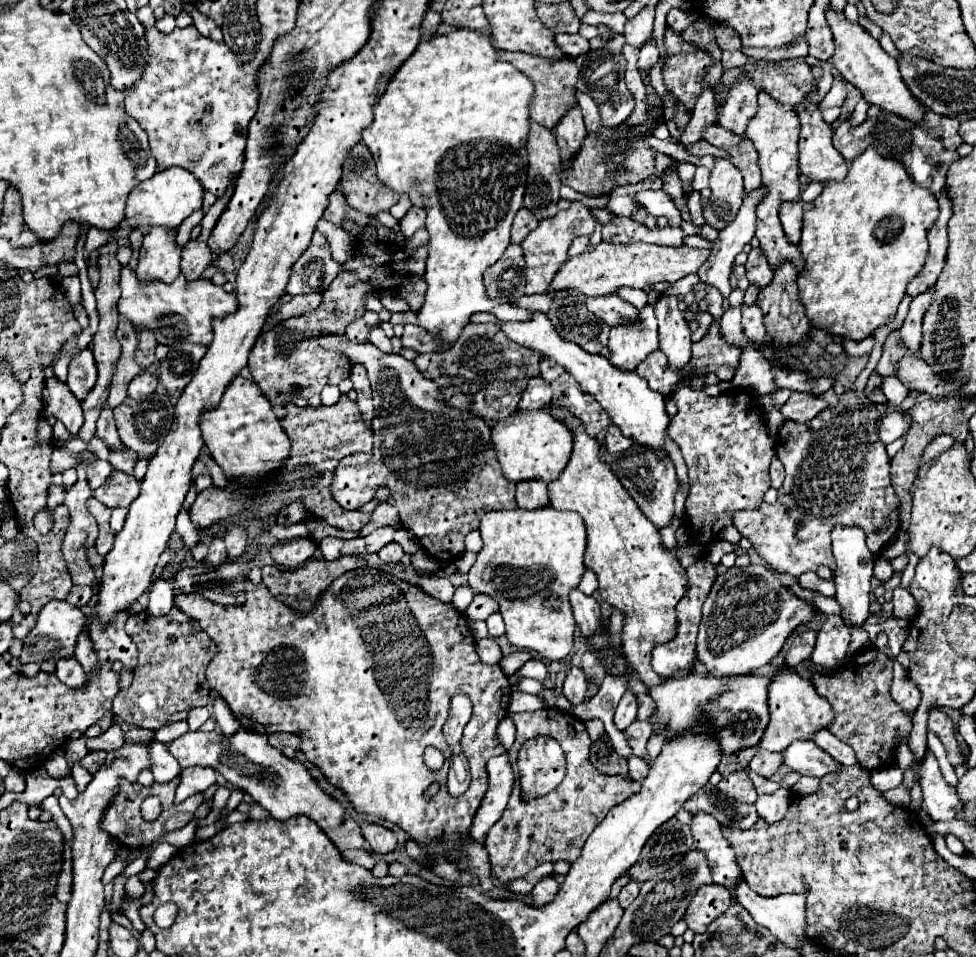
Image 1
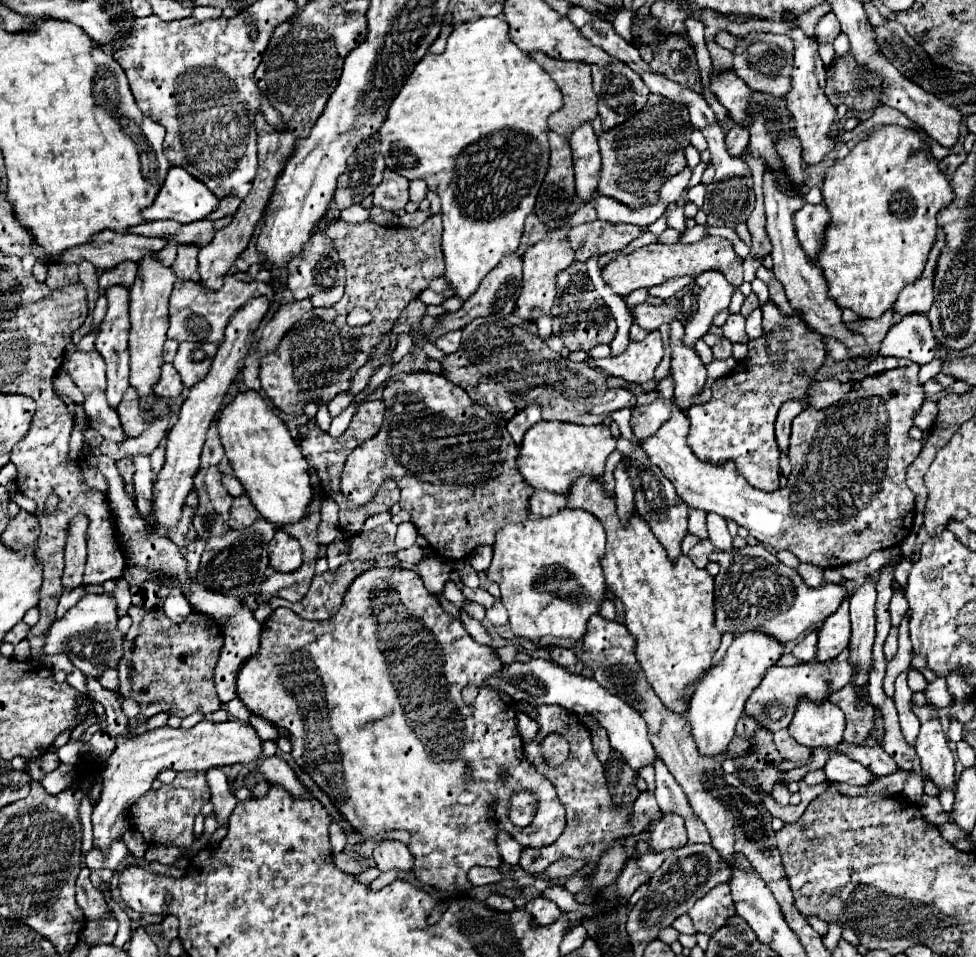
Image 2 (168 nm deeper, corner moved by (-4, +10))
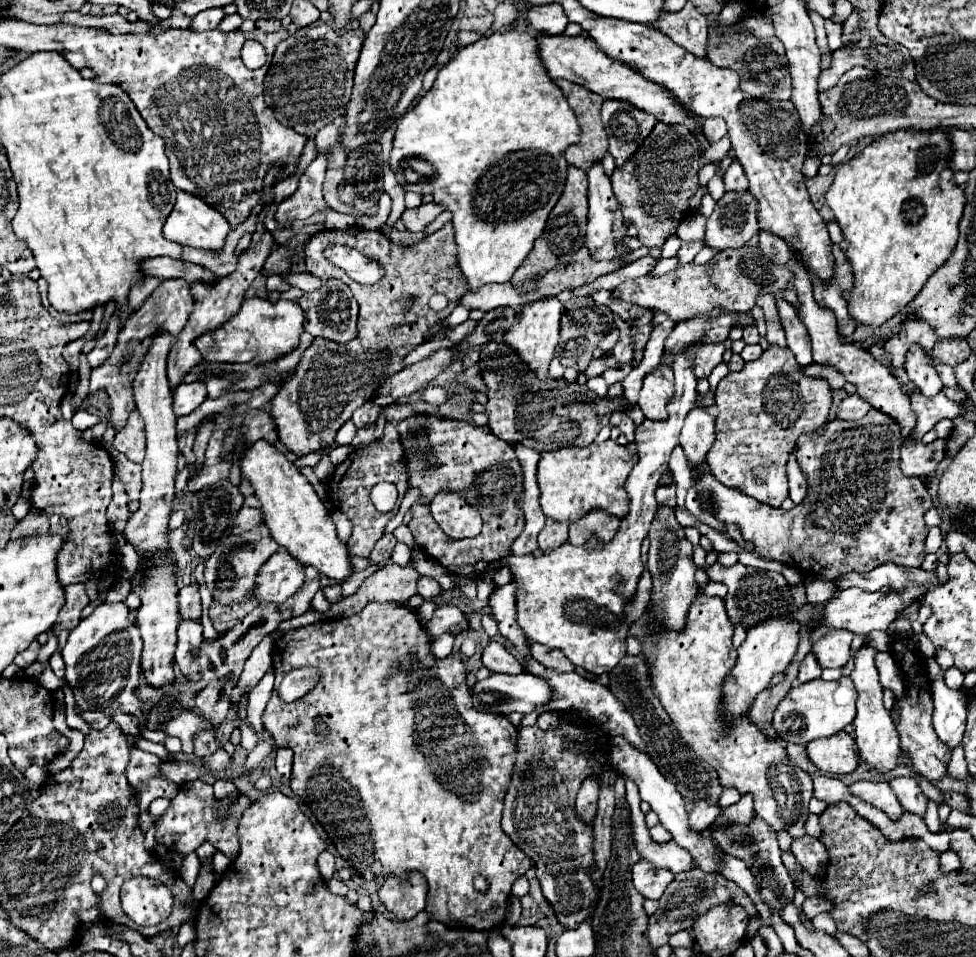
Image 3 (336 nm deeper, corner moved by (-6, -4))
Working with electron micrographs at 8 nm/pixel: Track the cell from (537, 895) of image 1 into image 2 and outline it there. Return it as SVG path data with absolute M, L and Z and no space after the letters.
M538 896L530 904L526 904L526 912L532 916L534 926L548 926L560 918L558 906L554 902L546 900L544 896Z

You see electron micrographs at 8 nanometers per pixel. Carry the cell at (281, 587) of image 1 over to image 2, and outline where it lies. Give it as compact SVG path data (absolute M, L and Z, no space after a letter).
M396 554L372 556L372 558L366 560L366 562L362 562L362 560L358 560L358 562L344 562L334 574L332 574L332 572L326 572L326 574L316 576L316 580L312 580L312 586L310 586L308 594L306 594L300 602L294 602L294 604L292 604L292 602L286 602L286 600L282 600L282 598L272 598L272 600L270 600L270 606L272 606L272 608L280 608L280 606L290 608L290 610L294 610L298 616L302 616L302 618L306 618L306 620L326 620L326 618L332 618L332 616L338 612L338 608L342 606L344 594L346 594L346 590L350 588L350 584L354 582L354 578L360 576L362 572L370 570L370 568L402 568L402 564L400 564L400 560L396 558Z

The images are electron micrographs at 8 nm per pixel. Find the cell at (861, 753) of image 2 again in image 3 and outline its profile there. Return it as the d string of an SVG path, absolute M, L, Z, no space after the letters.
M896 776L892 780L888 780L890 788L894 790L894 794L898 796L900 804L904 810L914 812L918 816L924 814L926 810L926 796L922 794L922 790L918 788L914 778L904 778L904 776Z

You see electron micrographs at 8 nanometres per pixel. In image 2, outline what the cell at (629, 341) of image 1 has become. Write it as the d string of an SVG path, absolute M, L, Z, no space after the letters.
M650 332L644 342L630 342L628 350L616 358L608 356L604 360L588 360L590 368L610 372L616 378L638 384L644 392L656 388L654 370L658 368L664 356L664 346L660 332Z

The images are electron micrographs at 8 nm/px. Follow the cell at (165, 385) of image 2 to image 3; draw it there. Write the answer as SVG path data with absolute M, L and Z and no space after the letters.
M182 382L178 390L172 390L172 398L174 398L174 414L184 416L196 410L206 400L206 388L202 382L192 382L192 384Z

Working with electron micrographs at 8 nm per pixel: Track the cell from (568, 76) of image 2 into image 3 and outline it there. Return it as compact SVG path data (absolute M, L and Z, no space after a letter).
M556 78L554 82L566 96L582 130L580 142L566 148L566 160L572 166L588 170L592 162L602 160L604 152L608 150L606 132L600 120L600 106L604 98L586 90L584 86L574 86L572 82L566 82L562 78Z

